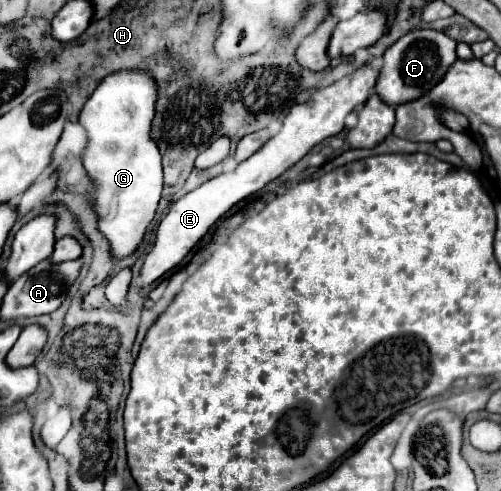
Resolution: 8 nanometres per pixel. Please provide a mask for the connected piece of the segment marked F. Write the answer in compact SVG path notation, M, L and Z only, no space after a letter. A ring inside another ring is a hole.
M411 30L401 36L393 46L383 54L383 68L375 86L375 92L391 106L415 100L429 92L455 62L455 46L449 36L439 30Z

